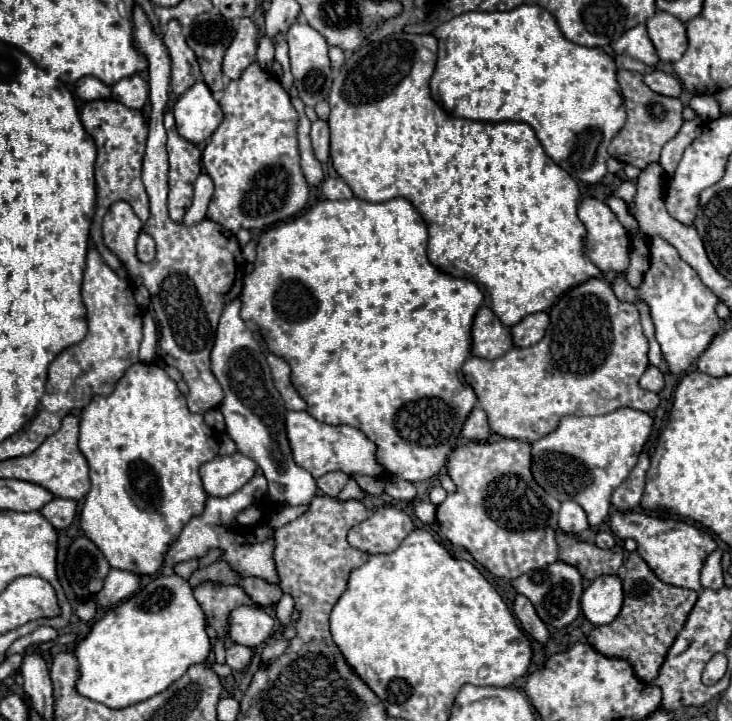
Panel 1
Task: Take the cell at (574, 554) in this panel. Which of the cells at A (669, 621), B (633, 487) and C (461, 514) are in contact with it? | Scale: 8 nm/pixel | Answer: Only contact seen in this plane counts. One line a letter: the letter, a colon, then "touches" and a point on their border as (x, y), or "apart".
A: touches (623, 561)
B: apart
C: touches (556, 543)

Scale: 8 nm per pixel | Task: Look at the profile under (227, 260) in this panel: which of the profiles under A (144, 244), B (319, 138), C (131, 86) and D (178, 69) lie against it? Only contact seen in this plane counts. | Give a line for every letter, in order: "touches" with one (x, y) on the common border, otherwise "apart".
A: touches (154, 243)
B: apart
C: touches (148, 91)
D: touches (170, 62)

